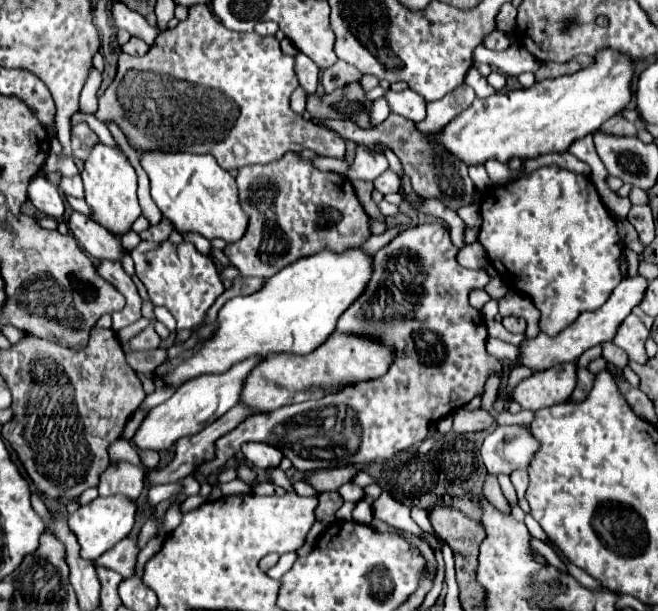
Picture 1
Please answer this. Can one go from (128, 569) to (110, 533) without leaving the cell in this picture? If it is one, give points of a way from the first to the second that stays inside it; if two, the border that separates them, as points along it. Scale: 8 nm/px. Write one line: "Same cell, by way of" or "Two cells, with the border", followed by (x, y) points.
Two cells, with the border (93, 562), (103, 553), (112, 549), (119, 541), (129, 536)

